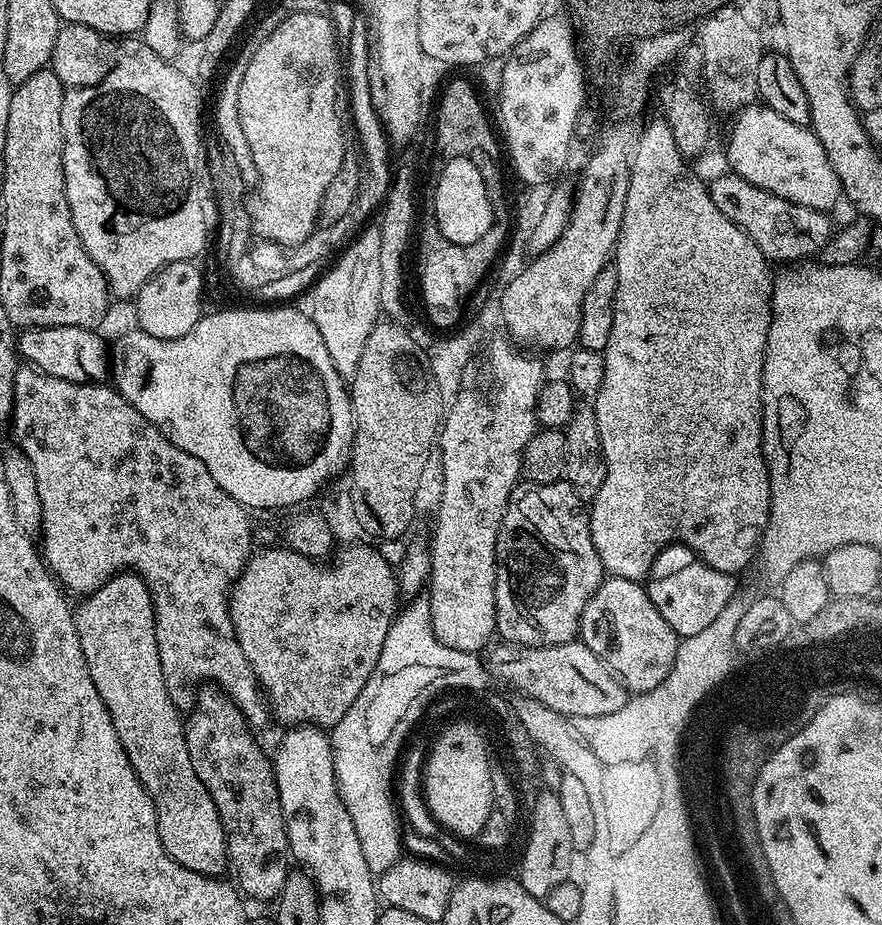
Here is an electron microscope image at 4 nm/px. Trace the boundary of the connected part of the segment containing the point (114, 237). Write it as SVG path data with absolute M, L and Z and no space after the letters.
M65 23L54 42L54 54L50 67L64 84L62 134L64 135L66 202L70 202L70 218L74 222L74 230L78 232L78 238L82 242L86 254L90 254L90 258L96 263L98 270L102 270L108 283L108 291L113 297L135 297L142 285L154 273L161 272L170 262L195 261L200 258L196 256L203 254L207 244L209 247L218 228L218 209L208 169L208 150L206 135L204 136L204 108L200 105L200 92L196 89L195 82L186 73L179 72L172 63L171 59L154 54L154 50L150 50L150 46L144 43L143 39L109 36L81 24Z

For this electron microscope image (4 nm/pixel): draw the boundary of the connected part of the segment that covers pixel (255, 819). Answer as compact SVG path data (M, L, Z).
M215 686L201 687L190 711L184 726L186 750L198 782L206 786L218 810L228 843L230 868L233 873L236 871L235 883L249 901L275 901L283 893L290 871L290 853L273 761L269 753L267 756L260 749L247 718L227 692Z

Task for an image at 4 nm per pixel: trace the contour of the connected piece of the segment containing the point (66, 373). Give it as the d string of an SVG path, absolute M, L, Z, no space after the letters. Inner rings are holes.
M78 326L25 328L18 336L18 352L31 367L48 376L69 380L75 384L104 382L110 376L110 348L104 345L99 331Z

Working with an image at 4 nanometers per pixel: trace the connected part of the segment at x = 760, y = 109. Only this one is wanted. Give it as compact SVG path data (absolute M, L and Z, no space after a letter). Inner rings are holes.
M759 102L741 108L733 120L736 121L728 136L728 164L735 175L770 194L778 194L778 198L813 208L815 212L828 212L842 200L838 174L811 127L786 122L782 114L774 114L774 110Z

